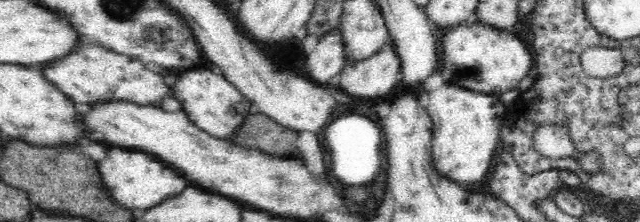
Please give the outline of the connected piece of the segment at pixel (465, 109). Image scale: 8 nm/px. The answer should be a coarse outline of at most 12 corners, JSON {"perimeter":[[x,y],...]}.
{"perimeter":[[442,84],[429,90],[430,164],[481,182],[499,151],[505,105]]}

